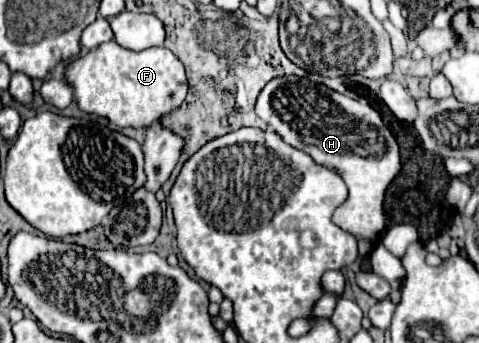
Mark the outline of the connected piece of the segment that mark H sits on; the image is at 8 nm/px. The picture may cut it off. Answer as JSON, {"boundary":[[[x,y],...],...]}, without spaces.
{"boundary":[[[295,75],[271,79],[261,91],[255,111],[291,147],[305,151],[345,181],[349,195],[335,209],[333,223],[355,237],[377,241],[385,229],[385,191],[401,169],[399,145],[385,127],[379,111],[375,111],[367,99],[349,99],[325,85],[317,89],[309,79]]]}

